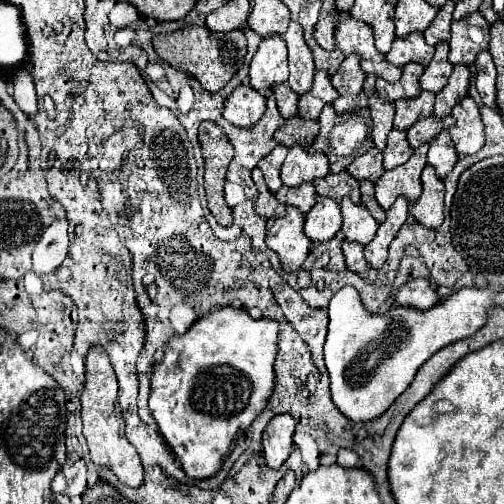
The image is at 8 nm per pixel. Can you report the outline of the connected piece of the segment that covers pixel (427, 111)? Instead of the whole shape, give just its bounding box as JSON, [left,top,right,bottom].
[395,90,435,130]

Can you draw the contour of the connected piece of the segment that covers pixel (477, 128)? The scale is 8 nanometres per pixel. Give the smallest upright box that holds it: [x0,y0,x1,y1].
[449,96,483,154]

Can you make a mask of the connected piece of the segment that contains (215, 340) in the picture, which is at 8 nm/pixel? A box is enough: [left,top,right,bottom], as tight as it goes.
[149,306,279,480]

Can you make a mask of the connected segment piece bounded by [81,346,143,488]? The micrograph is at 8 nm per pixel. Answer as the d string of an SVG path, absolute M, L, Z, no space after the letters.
M97 346L89 350L85 360L85 388L81 392L81 420L83 420L83 436L87 440L91 460L97 466L109 468L123 484L131 488L139 488L143 482L143 466L137 456L137 450L125 438L125 422L121 416L121 408L117 402L117 380L111 368L109 358Z

